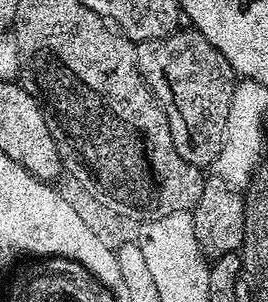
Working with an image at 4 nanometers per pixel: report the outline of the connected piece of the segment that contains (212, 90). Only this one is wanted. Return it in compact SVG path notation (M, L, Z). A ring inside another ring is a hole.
M180 29L165 39L138 44L137 65L143 81L167 114L177 153L200 169L210 168L221 153L237 76L222 53L199 31Z

